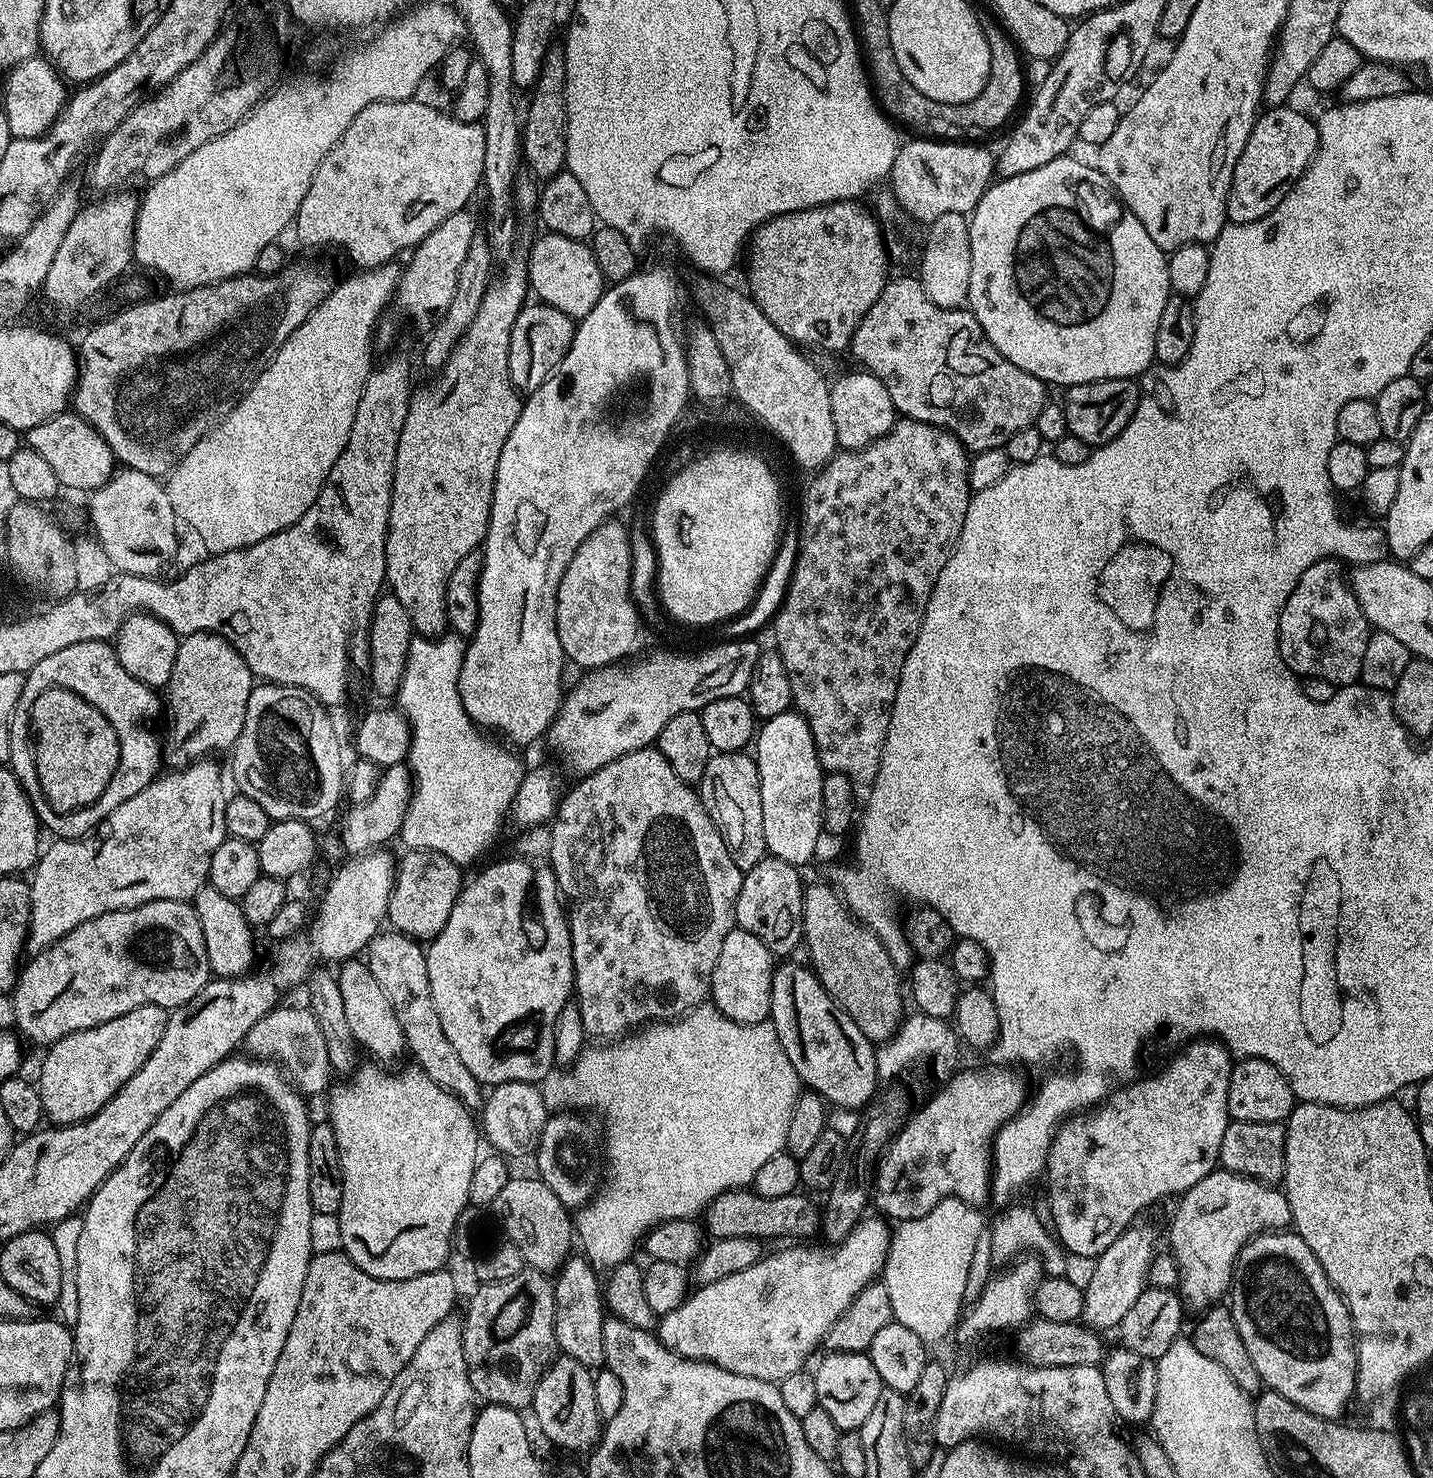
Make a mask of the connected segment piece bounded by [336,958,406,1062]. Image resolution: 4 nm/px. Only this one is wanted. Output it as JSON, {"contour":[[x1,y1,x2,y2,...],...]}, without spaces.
{"contour":[[353,958,343,961,336,972,338,990,342,990,342,1003,346,1013,346,1022,350,1026,350,1034,354,1034,357,1045,369,1052,376,1062,396,1060,405,1055,402,1026,398,1026,398,1018,394,1018,394,1006,390,1006,390,998,382,991,382,986,370,974,367,963,363,959]]}

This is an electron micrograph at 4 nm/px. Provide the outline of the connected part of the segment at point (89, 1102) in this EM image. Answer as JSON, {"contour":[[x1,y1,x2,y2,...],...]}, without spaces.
{"contour":[[147,1004,130,1010,130,1014,122,1014,122,1018,110,1018,110,1022,102,1022,98,1026,78,1030,74,1034,66,1034,61,1040,54,1042,45,1051,48,1053,40,1064,40,1080,38,1079,45,1117,53,1125,63,1126,77,1124,79,1120,88,1120,95,1112,102,1110,102,1106,106,1106,106,1102,114,1098,116,1091,130,1078,134,1078,146,1058,150,1058,166,1030,168,1018,169,1013,165,1009]]}

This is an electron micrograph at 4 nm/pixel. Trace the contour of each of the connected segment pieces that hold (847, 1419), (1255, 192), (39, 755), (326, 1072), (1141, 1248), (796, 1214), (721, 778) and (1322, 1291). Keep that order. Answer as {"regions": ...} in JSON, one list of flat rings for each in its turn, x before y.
{"regions":[[[828,1352,814,1368,814,1386,818,1386,818,1407,834,1418,841,1432,854,1432,870,1418,870,1410,878,1403,878,1394,885,1389,878,1370,867,1352]],[[1272,106,1261,111,1256,117,1256,124,1250,130,1250,138,1246,138,1246,146,1234,166,1232,189,1228,195,1228,220,1234,224,1249,224,1274,210,1286,198,1292,185,1299,180,1301,174,1316,156,1320,148,1320,129,1317,121,1312,120,1304,112,1293,106]],[[50,687,44,691,44,696,40,700,35,701,36,707,33,707,34,719,33,726,36,733,32,736,32,766,34,769,34,776,39,788,42,790,42,798,47,802,56,813,60,815,68,815,69,813,86,806,91,805,95,800,102,795,106,787,112,783,113,774,120,762,120,743,118,742,117,735,114,728,110,726,110,722,105,718,101,712,92,704,86,702,76,692,68,691,65,688]],[[277,1006,262,1018,258,1018,258,1022,250,1026,250,1034,246,1034,243,1047,249,1048,252,1051,249,1053,253,1057,263,1058,279,1065,290,1077,293,1085,305,1097,311,1098,311,1096,318,1095,320,1091,323,1093,334,1080,330,1054,326,1054,326,1038,322,1038,322,1030,318,1030,318,1022,311,1008,307,1006,284,1007]],[[1133,1226,1127,1228,1110,1246,1106,1246,1101,1256,1095,1257,1094,1275,1083,1289,1084,1301,1080,1315,1083,1323,1089,1328,1095,1328,1101,1334,1107,1333,1107,1328,1119,1329,1122,1318,1126,1318,1130,1306,1138,1302,1138,1298,1149,1283,1148,1271,1151,1270,1152,1260,1158,1253,1155,1244,1154,1229]],[[754,1190,724,1192,708,1203,702,1213,702,1228,709,1232,712,1240,722,1238,750,1237,761,1242,769,1242,775,1236,812,1236,820,1232,822,1215,813,1197,800,1196,799,1191,791,1192,782,1198,762,1198]],[[747,751,716,752,706,762,706,770,700,779,698,791,700,801,703,802,710,818,716,823,716,829,722,834,722,842,726,842,726,850,730,850,730,858,734,866,738,866,743,873,758,866,758,862,764,859,768,847,766,834,762,831,762,790,755,759]],[[1277,1230,1274,1232,1262,1232,1258,1236,1253,1236,1246,1246,1242,1246,1240,1257,1236,1259,1236,1270,1232,1274,1230,1307,1234,1322,1238,1326,1238,1334,1242,1334,1242,1342,1246,1342,1246,1350,1250,1350,1250,1358,1254,1361,1254,1366,1258,1366,1258,1374,1260,1375,1261,1381,1271,1391,1282,1394,1282,1398,1290,1398,1290,1402,1294,1402,1297,1408,1306,1410,1315,1416,1325,1418,1343,1417,1340,1415,1343,1414,1344,1407,1350,1402,1353,1403,1356,1395,1357,1337,1354,1335,1352,1315,1348,1313,1348,1307,1345,1306,1344,1300,1340,1297,1339,1292,1328,1281,1328,1275,1322,1270,1318,1258,1314,1258,1310,1246,1306,1246,1306,1242,1302,1242,1302,1238,1296,1235,1295,1231]]]}

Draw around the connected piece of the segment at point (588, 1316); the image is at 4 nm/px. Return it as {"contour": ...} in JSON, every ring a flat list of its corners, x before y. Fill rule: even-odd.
{"contour":[[580,1254,569,1255,554,1276,554,1330,556,1346,563,1355,582,1362,596,1370,604,1364,602,1350,602,1326,606,1315,602,1280,597,1271]]}

